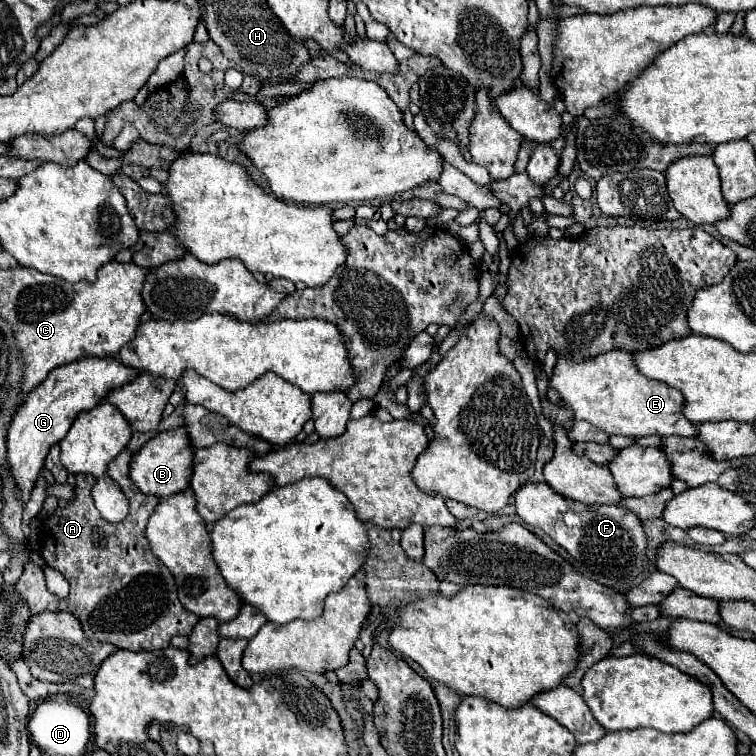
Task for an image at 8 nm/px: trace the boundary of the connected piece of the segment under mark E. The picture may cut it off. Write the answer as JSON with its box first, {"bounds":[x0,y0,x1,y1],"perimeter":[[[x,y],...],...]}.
{"bounds":[550,351,696,437],"perimeter":[[[610,351],[602,353],[584,361],[576,361],[568,355],[558,355],[558,361],[552,369],[550,375],[550,387],[558,391],[562,403],[574,411],[574,419],[586,421],[600,431],[608,435],[628,435],[628,437],[640,437],[640,435],[680,435],[680,437],[694,437],[696,425],[692,425],[684,415],[682,415],[682,405],[684,397],[680,395],[678,389],[668,387],[662,381],[648,379],[638,373],[638,369],[632,363],[632,353],[624,351]]]}

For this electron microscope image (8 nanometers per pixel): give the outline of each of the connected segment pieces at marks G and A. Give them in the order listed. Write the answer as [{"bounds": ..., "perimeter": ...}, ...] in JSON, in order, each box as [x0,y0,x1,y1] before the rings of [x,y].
[{"bounds":[6,357,138,505],"perimeter":[[[116,357],[110,359],[80,359],[76,363],[58,367],[50,371],[48,379],[40,383],[26,399],[24,405],[18,407],[6,435],[6,459],[10,475],[16,483],[16,495],[22,505],[28,503],[32,489],[36,485],[36,479],[40,475],[40,469],[44,467],[44,459],[48,455],[48,449],[52,443],[58,443],[74,423],[76,415],[80,411],[90,411],[96,407],[106,391],[112,391],[118,385],[124,385],[132,381],[138,373],[124,363],[120,363]]]},{"bounds":[14,451,200,651],"perimeter":[[[122,451],[108,463],[106,469],[106,475],[120,485],[122,493],[130,501],[130,513],[124,521],[108,523],[100,517],[92,501],[96,477],[82,473],[76,477],[74,499],[42,521],[38,535],[40,555],[48,567],[58,569],[66,577],[70,583],[70,595],[66,599],[52,595],[46,589],[42,569],[28,563],[14,589],[22,595],[30,613],[68,611],[76,615],[88,639],[112,643],[114,647],[128,651],[156,651],[168,647],[170,637],[174,635],[190,635],[200,617],[190,615],[190,611],[180,605],[172,573],[150,553],[146,545],[144,529],[148,517],[158,505],[158,499],[136,491],[136,485],[128,479],[130,457],[130,451]]]}]

